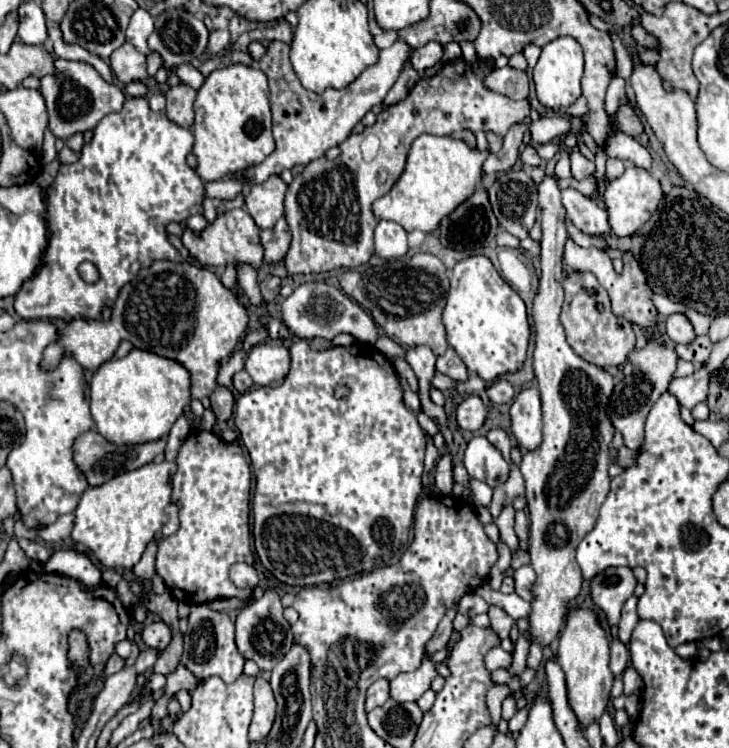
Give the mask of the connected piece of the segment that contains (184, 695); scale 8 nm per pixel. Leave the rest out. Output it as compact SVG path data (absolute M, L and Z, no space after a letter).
M180 690L176 693L175 698L179 701L181 705L181 710L178 715L174 715L174 717L171 717L171 720L173 722L176 722L182 715L190 708L191 705L191 696L190 693L186 690Z

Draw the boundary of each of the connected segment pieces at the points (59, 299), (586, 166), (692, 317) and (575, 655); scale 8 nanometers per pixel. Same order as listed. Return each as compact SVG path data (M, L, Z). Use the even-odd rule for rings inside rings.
M132 97L132 99L126 99L122 111L116 111L116 113L110 113L106 115L98 125L96 125L96 131L94 131L94 137L88 145L84 145L82 149L82 155L76 163L72 165L60 165L58 169L58 175L54 179L54 183L46 189L46 223L48 223L48 247L46 247L46 253L44 253L44 259L42 259L42 265L38 269L38 273L28 281L24 283L24 295L38 295L40 301L38 301L38 317L52 317L52 319L64 319L64 321L72 321L76 317L86 317L86 319L100 319L100 311L104 305L112 305L120 287L126 285L138 271L140 267L148 267L152 261L156 259L170 259L170 261L182 261L182 255L166 241L166 223L170 221L186 221L190 215L198 215L202 213L202 197L204 197L204 187L202 187L202 179L186 165L186 155L192 151L192 143L194 143L194 137L188 129L168 121L168 117L164 113L154 113L150 107L148 107L148 99L146 97ZM82 261L92 261L96 267L98 267L98 273L100 273L100 279L98 283L90 285L86 281L82 281L80 273L78 273L78 265Z
M572 149L570 151L570 161L572 161L572 175L574 175L574 179L582 181L582 179L586 179L586 177L592 175L594 163L588 161L578 149Z
M688 309L684 313L685 315L688 315L688 319L692 323L696 335L705 335L708 333L710 319L708 319L706 315L699 313L694 309Z
M580 607L568 609L566 625L560 633L560 647L558 647L556 659L566 673L568 701L580 725L586 727L590 721L600 719L610 699L610 687L614 681L614 673L610 671L610 641L608 641L606 631L600 625L596 611L580 609Z

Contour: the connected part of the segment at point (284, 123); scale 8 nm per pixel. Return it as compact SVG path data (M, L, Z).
M396 39L392 47L380 51L380 59L376 65L368 67L354 83L344 89L328 89L322 95L314 91L306 91L302 83L296 79L290 63L290 45L272 41L268 45L266 55L258 61L260 69L266 73L270 81L270 99L272 99L272 121L274 121L274 139L276 149L274 153L264 159L264 163L256 167L248 167L242 173L232 173L228 177L242 177L250 185L264 183L270 175L280 175L284 169L292 169L294 165L308 165L310 161L322 157L328 149L340 145L350 131L360 123L360 119L378 103L384 101L386 93L390 91L392 83L396 83L398 75L402 73L406 61L412 55L412 47L402 39Z

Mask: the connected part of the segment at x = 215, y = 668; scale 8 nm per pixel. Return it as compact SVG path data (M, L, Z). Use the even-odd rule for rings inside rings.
M202 603L202 605L190 605L188 629L184 633L184 655L182 655L182 663L198 679L206 679L206 677L218 675L226 683L236 681L242 675L244 657L240 655L240 651L236 647L234 633L236 633L236 627L234 627L234 621L230 619L230 615L214 611L206 603Z

